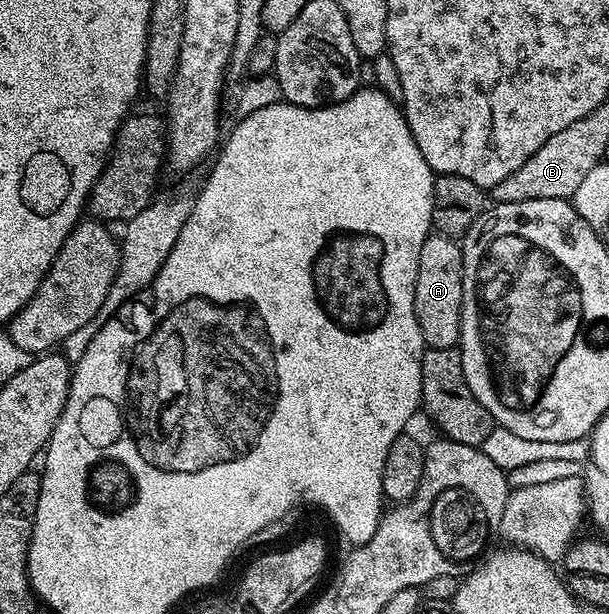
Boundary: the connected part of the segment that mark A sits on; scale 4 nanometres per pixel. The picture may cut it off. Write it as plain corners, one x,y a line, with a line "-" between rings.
431,233
419,249
419,269
413,294
415,317
419,321
426,348
447,349
461,342
461,306
463,305
463,257
456,238

